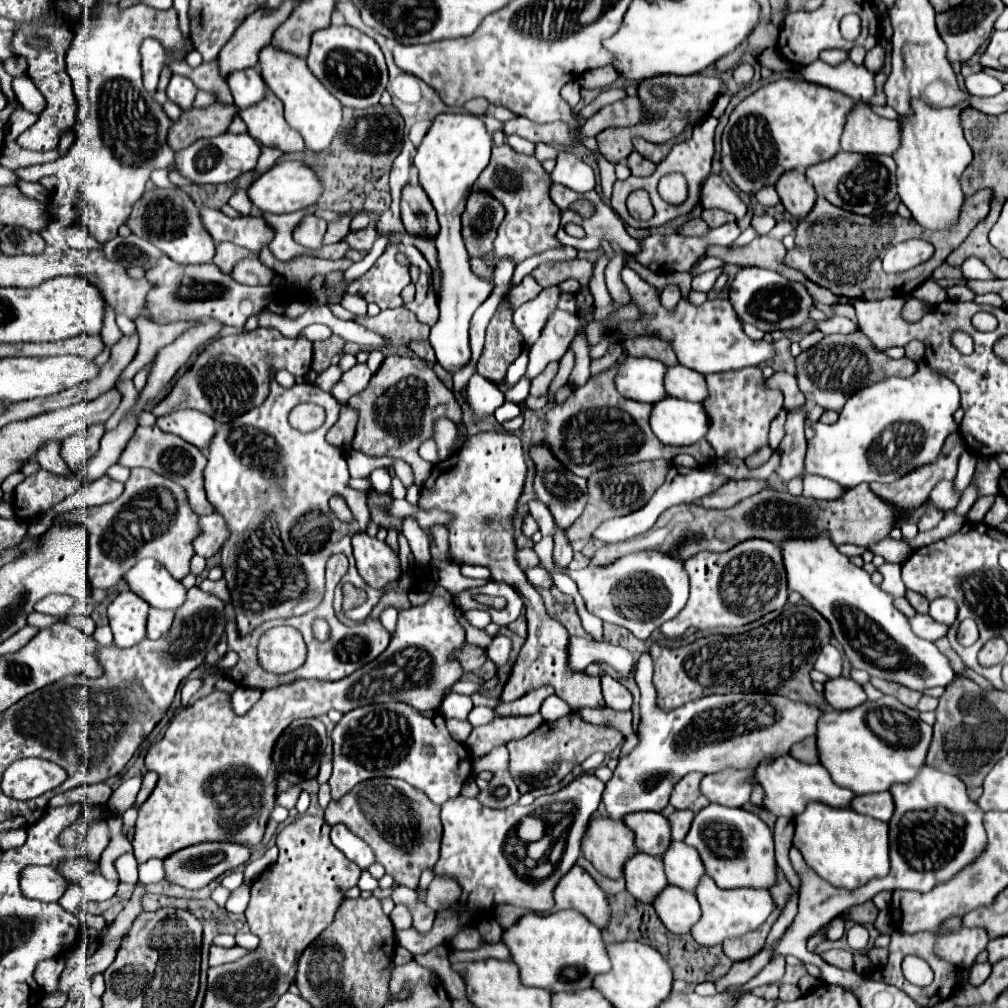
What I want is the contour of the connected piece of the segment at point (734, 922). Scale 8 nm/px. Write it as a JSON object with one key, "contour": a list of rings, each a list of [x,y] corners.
{"contour":[[[710,876],[702,878],[700,886],[696,888],[696,898],[702,906],[702,918],[692,928],[692,938],[700,946],[716,946],[728,938],[744,936],[764,924],[768,916],[778,908],[768,890],[722,890],[716,886],[716,882],[712,882]]]}

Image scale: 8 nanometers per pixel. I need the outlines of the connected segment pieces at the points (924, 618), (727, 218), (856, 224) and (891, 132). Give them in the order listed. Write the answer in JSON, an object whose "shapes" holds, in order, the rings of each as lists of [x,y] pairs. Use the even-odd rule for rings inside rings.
{"shapes":[[[[916,614],[914,618],[910,618],[910,622],[912,622],[914,634],[924,638],[924,640],[930,640],[930,642],[936,642],[936,640],[944,638],[950,630],[950,626],[932,620],[928,614]]],[[[715,208],[703,209],[702,218],[705,222],[708,222],[710,228],[718,228],[718,226],[736,220],[733,214]]],[[[980,190],[980,194],[966,196],[964,210],[960,214],[960,222],[954,226],[954,230],[932,232],[932,230],[924,230],[922,226],[918,226],[912,218],[906,220],[894,214],[892,224],[884,220],[876,222],[870,216],[856,216],[848,210],[842,210],[830,204],[824,198],[818,198],[812,214],[800,220],[796,228],[796,246],[794,250],[786,254],[784,262],[792,268],[802,270],[812,282],[832,290],[838,296],[846,296],[846,298],[864,296],[866,300],[880,300],[888,296],[908,296],[912,294],[912,290],[916,290],[916,286],[920,286],[932,276],[932,272],[948,258],[948,254],[964,242],[972,226],[976,226],[976,222],[984,218],[984,214],[988,214],[990,200],[992,200],[992,194],[988,194],[988,190]],[[910,238],[928,240],[936,248],[934,256],[928,262],[912,270],[906,270],[900,274],[886,274],[880,266],[880,254],[884,246],[890,244],[892,240],[910,240]]],[[[858,102],[856,110],[848,114],[840,146],[846,152],[892,156],[900,146],[900,134],[900,120],[882,118],[874,114],[864,102]]]]}

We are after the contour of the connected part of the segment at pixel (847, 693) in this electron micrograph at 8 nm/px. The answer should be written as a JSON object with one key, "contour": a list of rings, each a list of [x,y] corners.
{"contour":[[[834,678],[824,684],[824,698],[834,710],[852,710],[866,702],[864,688],[852,678]]]}

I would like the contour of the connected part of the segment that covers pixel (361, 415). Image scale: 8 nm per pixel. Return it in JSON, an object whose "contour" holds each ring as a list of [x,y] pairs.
{"contour":[[[406,356],[384,358],[382,366],[368,384],[368,390],[364,390],[364,394],[352,396],[348,406],[358,412],[358,426],[352,446],[368,456],[402,458],[406,464],[410,464],[418,488],[424,484],[424,478],[428,478],[432,466],[418,456],[420,442],[432,438],[432,422],[440,416],[462,422],[462,410],[454,392],[450,392],[440,382],[440,378],[432,368],[426,366],[424,360]]]}

